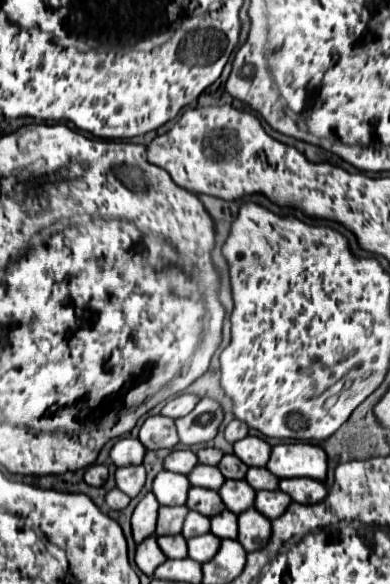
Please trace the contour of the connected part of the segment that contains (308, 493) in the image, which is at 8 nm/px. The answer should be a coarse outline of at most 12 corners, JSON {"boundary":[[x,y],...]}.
{"boundary":[[285,478],[279,488],[299,504],[317,504],[325,484],[309,478]]}

